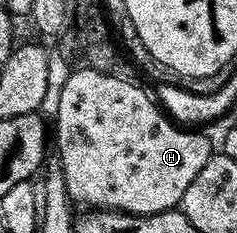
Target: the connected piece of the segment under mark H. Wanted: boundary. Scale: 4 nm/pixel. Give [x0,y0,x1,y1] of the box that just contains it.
[55,68,211,214]

